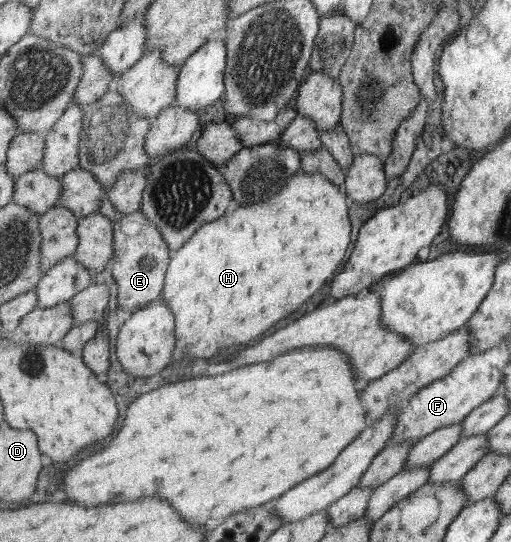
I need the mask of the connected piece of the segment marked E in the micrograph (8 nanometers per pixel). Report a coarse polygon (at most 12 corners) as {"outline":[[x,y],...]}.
{"outline":[[142,209],[117,217],[112,275],[131,315],[162,295],[172,251]]}

